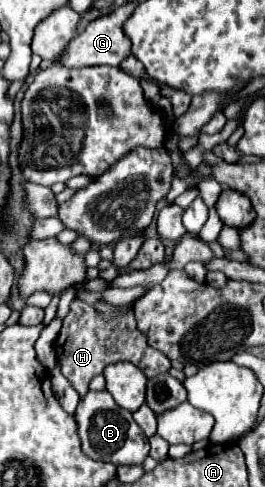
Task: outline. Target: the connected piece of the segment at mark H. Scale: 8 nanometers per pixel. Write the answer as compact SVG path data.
M80 298L72 300L70 312L62 320L62 328L56 338L56 354L58 354L60 372L70 380L70 384L80 396L88 392L88 384L94 376L102 374L102 370L108 364L114 364L120 360L134 362L148 378L154 378L156 374L170 370L170 360L162 352L150 348L150 344L146 342L146 336L138 332L132 312L128 312L124 318L104 322L104 318Z

